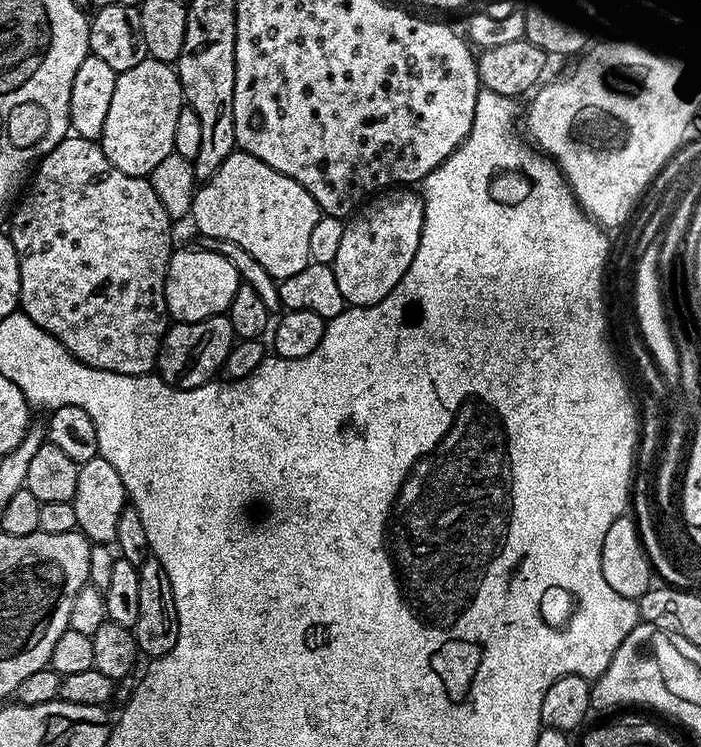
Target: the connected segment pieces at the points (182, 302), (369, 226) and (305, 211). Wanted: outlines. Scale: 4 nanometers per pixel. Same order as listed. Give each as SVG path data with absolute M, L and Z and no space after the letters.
M199 246L188 248L185 252L173 251L164 283L164 301L168 315L173 321L189 324L227 313L240 286L234 266L230 266L222 254L210 254Z
M388 190L371 197L345 223L338 258L332 263L345 305L356 310L369 308L398 286L402 274L410 270L414 254L418 254L423 221L424 201L419 191Z
M234 150L218 166L213 176L203 181L197 187L196 195L192 197L190 220L196 223L200 236L218 238L226 242L234 242L234 246L242 246L246 254L251 254L276 280L290 278L290 274L298 274L309 264L310 234L314 230L314 222L320 220L320 207L310 198L310 194L294 178L266 166L258 158L245 152Z

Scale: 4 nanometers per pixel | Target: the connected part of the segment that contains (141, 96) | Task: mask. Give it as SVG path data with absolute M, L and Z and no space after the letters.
M146 58L138 66L119 73L114 94L110 98L110 111L106 126L102 126L100 149L118 170L131 176L151 177L162 158L173 155L174 126L178 114L185 107L184 91L171 63Z

